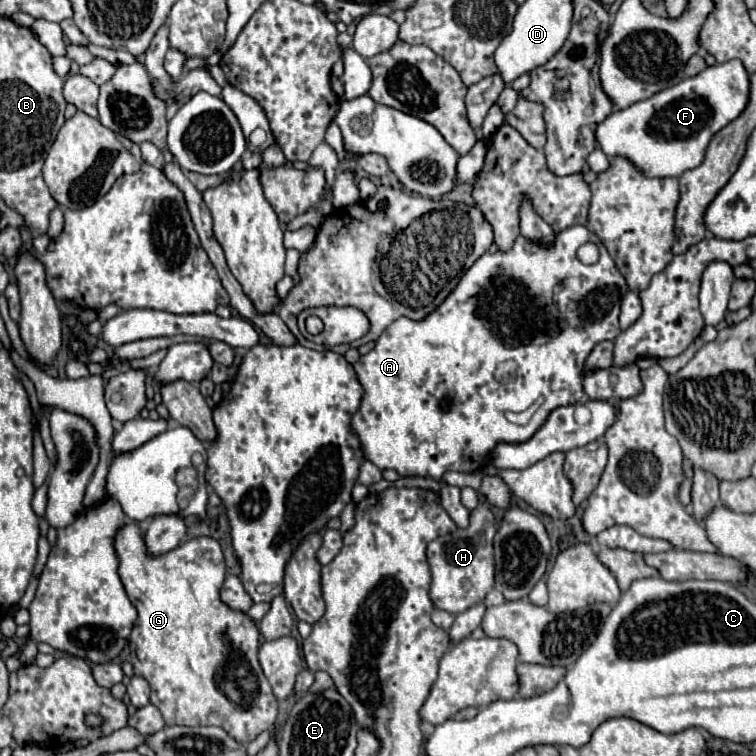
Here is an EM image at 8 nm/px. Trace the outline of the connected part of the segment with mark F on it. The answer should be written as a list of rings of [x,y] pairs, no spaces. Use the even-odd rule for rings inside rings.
[[[731,59],[723,65],[717,63],[645,101],[627,109],[615,109],[603,123],[599,123],[595,137],[607,157],[623,155],[649,177],[679,177],[687,169],[703,163],[705,149],[715,133],[745,111],[749,91],[749,73],[739,59]]]

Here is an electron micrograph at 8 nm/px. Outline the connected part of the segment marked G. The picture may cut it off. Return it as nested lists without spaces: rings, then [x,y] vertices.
[[[127,523],[119,533],[117,533],[117,539],[115,539],[115,549],[117,549],[117,555],[119,555],[119,575],[121,575],[121,581],[125,585],[125,591],[131,599],[131,603],[135,605],[137,609],[137,621],[133,625],[133,631],[131,631],[131,637],[129,637],[129,643],[131,647],[135,649],[135,659],[133,659],[133,669],[135,669],[135,675],[143,675],[149,685],[151,685],[151,703],[163,713],[163,719],[167,725],[217,725],[221,729],[225,729],[235,741],[239,743],[251,743],[259,733],[263,733],[265,729],[271,729],[275,725],[275,719],[277,719],[277,699],[273,697],[273,691],[271,691],[271,685],[269,681],[265,679],[263,671],[261,671],[261,665],[257,661],[257,652],[259,649],[259,631],[255,627],[255,623],[245,615],[245,613],[239,613],[239,611],[233,611],[229,609],[221,599],[219,599],[219,589],[223,585],[223,579],[225,579],[225,559],[223,559],[223,551],[219,547],[219,543],[211,537],[199,537],[199,539],[189,539],[185,541],[183,545],[179,545],[177,549],[161,555],[161,557],[149,557],[145,553],[145,543],[143,543],[143,537],[141,537],[141,531],[135,523]]]

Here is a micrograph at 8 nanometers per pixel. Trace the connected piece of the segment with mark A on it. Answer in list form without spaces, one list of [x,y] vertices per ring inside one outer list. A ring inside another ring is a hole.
[[[573,225],[567,227],[559,233],[555,233],[555,241],[551,245],[541,245],[539,241],[531,241],[523,235],[519,235],[513,243],[513,247],[509,251],[497,251],[497,253],[485,253],[481,255],[473,267],[461,277],[461,281],[457,283],[457,287],[453,289],[453,293],[447,297],[447,301],[443,301],[443,305],[439,305],[431,317],[423,319],[423,321],[407,321],[405,317],[397,319],[395,323],[391,323],[383,335],[375,341],[375,347],[371,353],[363,355],[357,361],[355,373],[359,377],[359,383],[365,389],[361,407],[355,413],[355,427],[353,427],[353,419],[351,419],[351,429],[355,431],[363,455],[367,461],[371,461],[373,465],[377,465],[381,471],[383,469],[395,469],[401,475],[419,475],[419,477],[433,477],[433,479],[441,479],[445,471],[461,471],[461,473],[475,473],[475,471],[483,471],[489,463],[491,453],[495,451],[495,447],[499,443],[525,443],[529,441],[537,429],[547,421],[549,413],[561,405],[573,405],[583,397],[583,383],[581,383],[581,371],[583,371],[583,363],[589,357],[589,353],[593,351],[593,347],[605,339],[615,339],[621,329],[619,329],[619,301],[623,299],[623,293],[627,293],[627,283],[623,279],[623,275],[619,273],[619,269],[615,267],[613,259],[609,257],[607,249],[603,247],[603,243],[599,241],[599,237],[595,233],[591,233],[587,227],[583,225]],[[593,241],[599,251],[601,257],[595,265],[583,265],[575,253],[579,249],[579,245]],[[505,363],[513,363],[515,369],[507,375],[499,375],[499,371],[503,369]],[[539,395],[545,395],[545,403],[537,409],[537,415],[533,415],[533,419],[529,421],[529,425],[519,427],[509,423],[503,413],[505,411],[525,411],[529,409]],[[445,397],[451,397],[451,409],[443,411],[441,409],[441,401]]]

